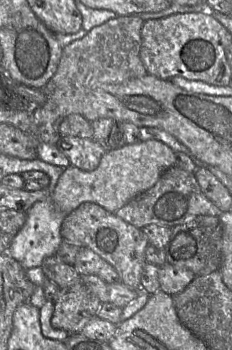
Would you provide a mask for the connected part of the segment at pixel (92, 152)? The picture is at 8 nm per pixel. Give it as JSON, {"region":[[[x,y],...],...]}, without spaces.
{"region":[[[75,136],[61,137],[58,149],[69,159],[71,165],[83,170],[95,170],[106,150],[94,139]]]}

